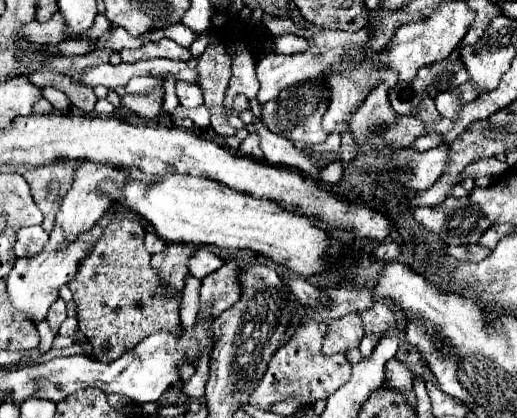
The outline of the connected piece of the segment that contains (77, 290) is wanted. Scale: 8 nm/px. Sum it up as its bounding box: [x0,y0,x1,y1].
[68,219,180,361]

